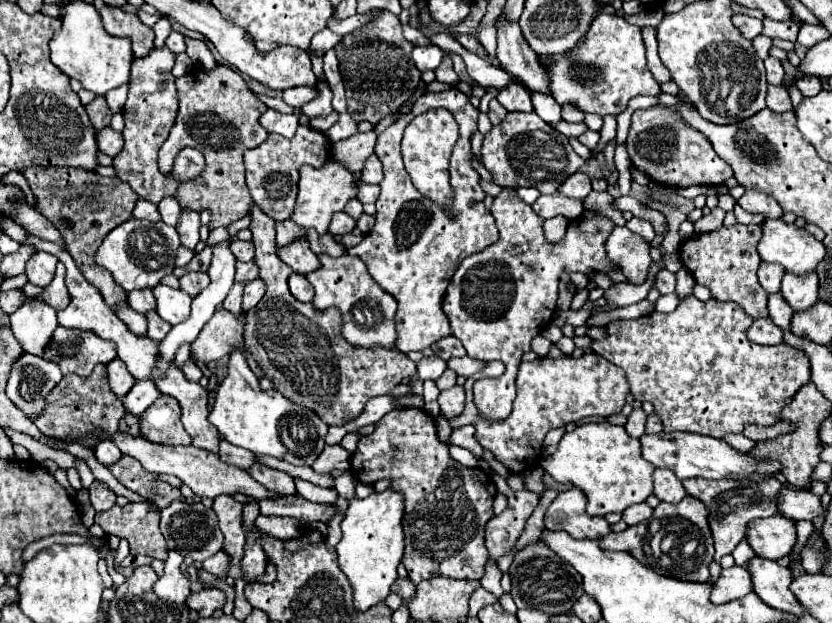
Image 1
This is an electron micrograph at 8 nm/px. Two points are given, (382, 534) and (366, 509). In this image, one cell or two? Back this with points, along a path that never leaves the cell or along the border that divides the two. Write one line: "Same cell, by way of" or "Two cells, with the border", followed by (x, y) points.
Same cell, by way of (375, 518)

